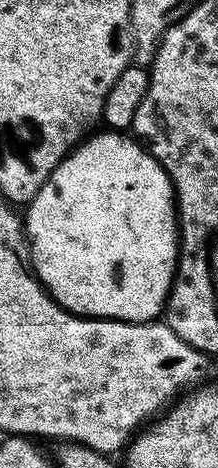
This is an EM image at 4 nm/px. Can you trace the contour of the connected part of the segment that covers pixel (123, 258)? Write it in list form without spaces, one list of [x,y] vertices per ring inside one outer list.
[[[120,132],[103,133],[93,133],[87,140],[81,141],[67,158],[63,158],[58,168],[54,168],[48,182],[42,184],[39,192],[27,203],[26,233],[30,251],[32,250],[30,266],[36,269],[34,277],[47,290],[48,295],[72,314],[80,314],[83,318],[113,318],[119,322],[150,322],[163,315],[164,305],[168,302],[168,293],[176,275],[176,257],[180,251],[180,231],[176,224],[176,195],[172,193],[172,182],[168,179],[168,173],[162,168],[162,164],[158,164],[158,160],[154,160],[154,156],[148,153],[135,137],[125,136]]]

